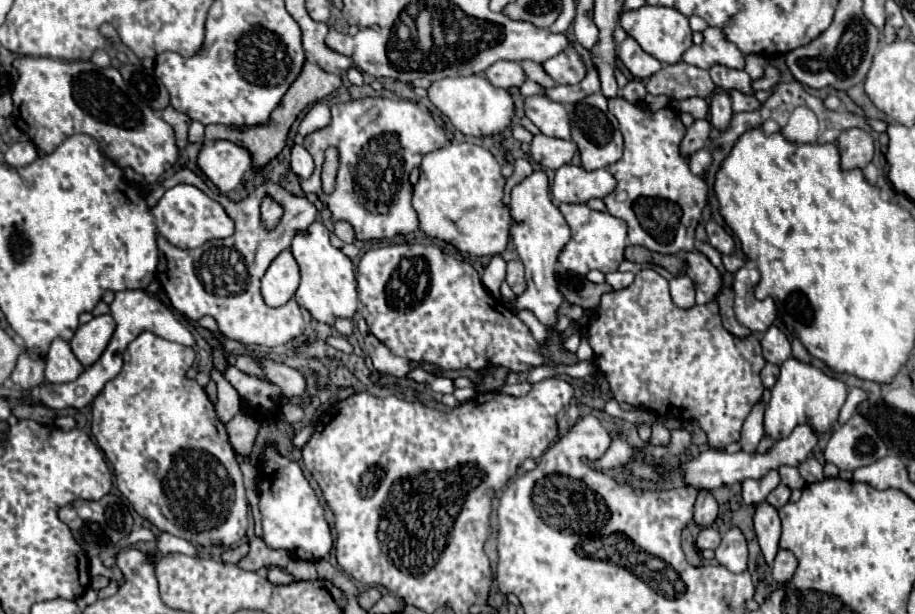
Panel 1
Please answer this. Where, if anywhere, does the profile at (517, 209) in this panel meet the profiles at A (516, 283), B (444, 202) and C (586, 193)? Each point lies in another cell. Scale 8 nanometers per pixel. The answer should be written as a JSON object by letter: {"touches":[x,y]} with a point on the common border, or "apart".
{"A":{"touches":[523,276]},"B":{"touches":[513,223]},"C":{"touches":[551,196]}}

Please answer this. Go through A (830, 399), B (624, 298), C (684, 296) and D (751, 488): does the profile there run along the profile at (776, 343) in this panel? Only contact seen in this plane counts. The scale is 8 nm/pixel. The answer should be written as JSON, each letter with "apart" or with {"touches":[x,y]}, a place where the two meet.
{"A":{"touches":[784,361]},"B":{"touches":[761,349]},"C":"apart","D":"apart"}

